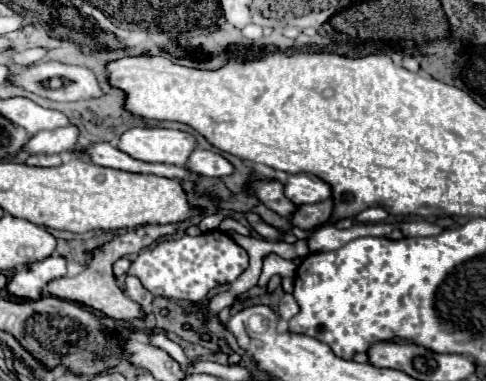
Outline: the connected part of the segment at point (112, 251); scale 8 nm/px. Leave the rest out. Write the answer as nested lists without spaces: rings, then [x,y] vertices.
[[[152,224],[152,226],[140,226],[140,228],[132,230],[132,232],[122,234],[122,236],[116,236],[112,242],[100,246],[100,248],[94,252],[92,262],[88,264],[88,268],[86,268],[82,274],[78,274],[78,276],[74,276],[74,278],[64,276],[64,278],[52,280],[52,282],[46,286],[46,290],[48,290],[48,294],[52,294],[52,296],[56,296],[56,298],[70,300],[70,302],[80,302],[80,304],[84,304],[84,306],[88,306],[88,308],[94,308],[94,310],[102,312],[104,316],[108,316],[108,318],[112,318],[112,320],[132,322],[132,320],[136,320],[136,318],[146,318],[146,312],[144,312],[134,300],[130,300],[130,298],[116,286],[116,278],[114,278],[114,274],[112,274],[112,264],[114,264],[118,258],[126,256],[126,254],[134,254],[134,252],[138,254],[140,250],[148,248],[150,244],[154,244],[156,240],[160,240],[160,238],[166,236],[166,234],[172,234],[172,232],[176,232],[176,226],[174,226],[174,224],[164,224],[164,226]]]

